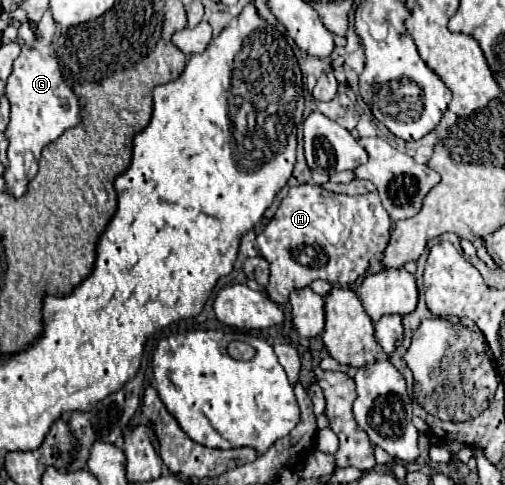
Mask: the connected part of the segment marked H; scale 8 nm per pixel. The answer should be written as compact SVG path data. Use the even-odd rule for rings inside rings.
M302 184L290 188L286 198L280 202L274 218L256 238L258 252L270 264L270 284L266 286L266 292L270 294L270 298L274 298L274 302L286 304L292 290L306 288L314 280L328 280L340 286L354 284L360 276L368 272L374 258L376 260L382 258L390 240L390 228L392 222L376 192L368 192L362 196L348 196L348 194L328 192L316 184Z

